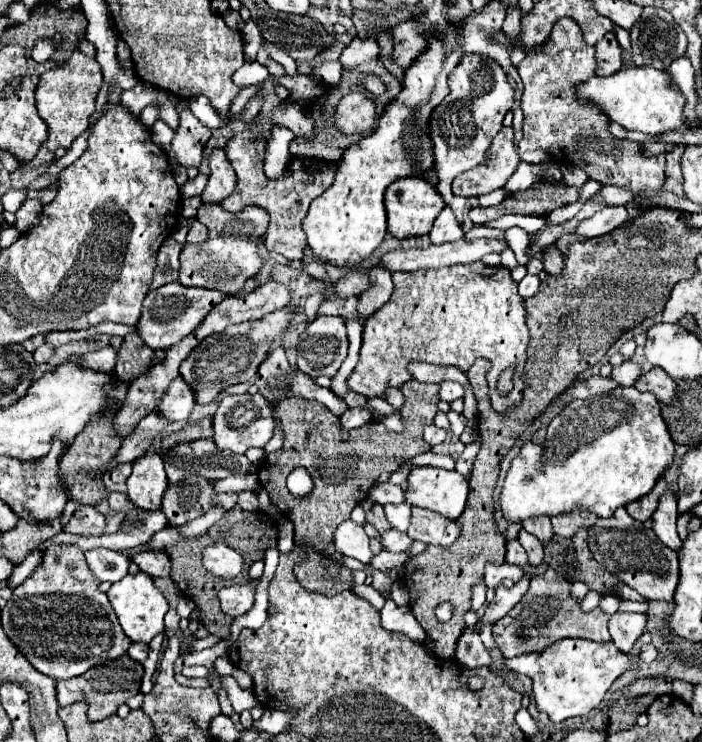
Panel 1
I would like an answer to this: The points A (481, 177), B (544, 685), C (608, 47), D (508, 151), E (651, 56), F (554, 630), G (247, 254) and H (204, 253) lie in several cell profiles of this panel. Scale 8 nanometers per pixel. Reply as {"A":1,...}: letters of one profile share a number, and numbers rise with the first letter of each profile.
{"A":1,"B":2,"C":3,"D":1,"E":4,"F":5,"G":6,"H":6}

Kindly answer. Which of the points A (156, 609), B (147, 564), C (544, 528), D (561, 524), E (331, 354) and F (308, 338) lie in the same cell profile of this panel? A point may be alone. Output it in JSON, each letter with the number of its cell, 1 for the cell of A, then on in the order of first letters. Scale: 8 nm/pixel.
{"A":1,"B":2,"C":3,"D":4,"E":5,"F":5}

